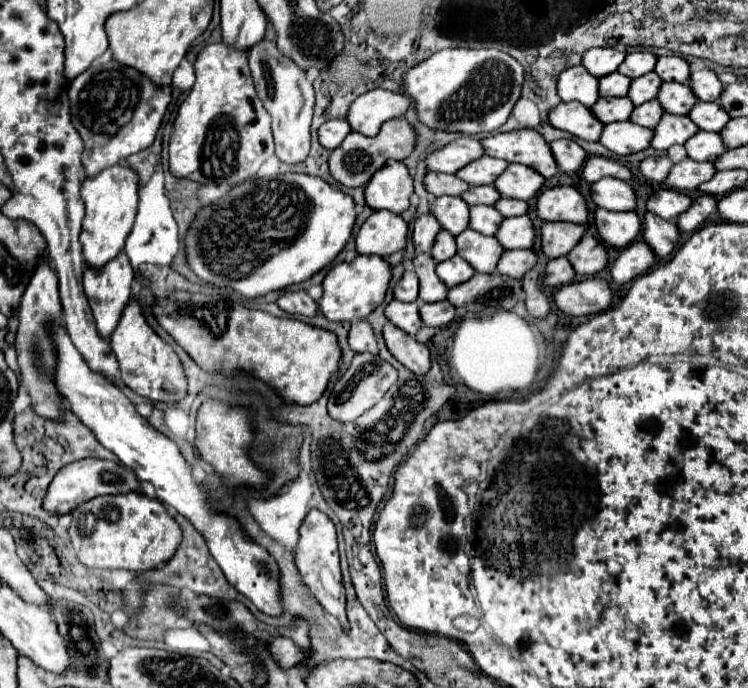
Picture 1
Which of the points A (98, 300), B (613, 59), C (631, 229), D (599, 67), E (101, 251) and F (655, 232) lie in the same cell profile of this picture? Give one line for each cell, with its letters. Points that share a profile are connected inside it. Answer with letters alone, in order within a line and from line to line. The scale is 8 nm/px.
A
B D
C
E
F

